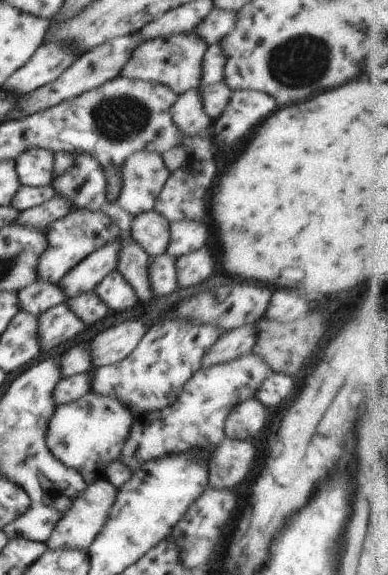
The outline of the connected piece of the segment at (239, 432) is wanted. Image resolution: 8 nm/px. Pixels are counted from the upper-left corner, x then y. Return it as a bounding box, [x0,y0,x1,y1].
[224,398,267,439]

